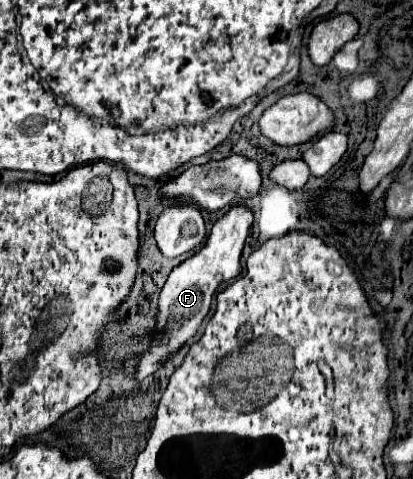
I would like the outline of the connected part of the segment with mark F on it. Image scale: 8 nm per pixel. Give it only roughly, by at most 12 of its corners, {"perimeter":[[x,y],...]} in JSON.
{"perimeter":[[230,206],[160,292],[158,340],[136,380],[196,334],[240,274],[254,212]]}

